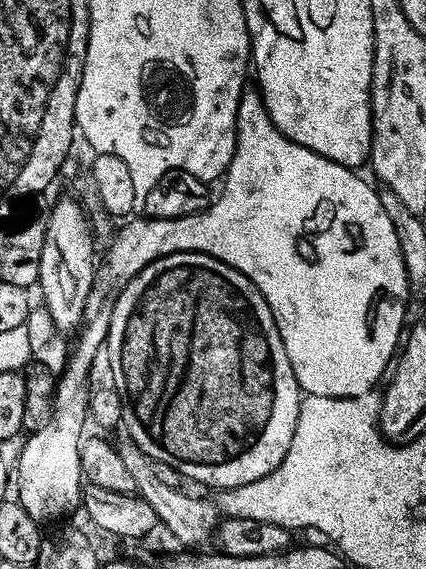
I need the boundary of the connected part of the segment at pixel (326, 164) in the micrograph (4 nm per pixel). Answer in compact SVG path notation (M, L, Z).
M247 88L239 95L239 107L235 117L235 151L233 160L229 164L227 173L222 179L223 191L219 194L219 199L212 201L203 210L198 210L196 214L186 214L180 218L148 218L146 216L132 217L124 221L123 226L115 234L115 239L111 242L111 247L107 250L107 255L102 256L95 271L95 284L91 287L89 296L85 300L85 310L83 312L83 321L77 331L79 339L75 342L75 351L71 354L71 359L67 362L67 367L63 370L63 375L58 375L55 384L55 409L51 411L51 419L47 421L37 431L26 435L27 443L23 446L23 451L19 454L19 494L17 501L33 520L40 524L51 522L54 518L63 518L70 512L74 506L80 505L83 496L83 487L85 485L85 475L83 472L83 461L81 460L81 447L85 441L83 434L83 425L89 422L88 397L89 387L87 388L87 377L91 374L91 365L95 362L95 357L100 357L104 349L107 333L109 332L109 320L111 319L111 310L115 306L115 301L119 299L119 294L153 260L161 260L170 254L180 254L186 250L193 250L197 254L207 254L211 258L221 260L229 264L237 272L241 272L253 283L261 292L261 296L269 304L273 312L273 320L277 324L277 332L285 344L285 356L289 356L289 364L295 373L295 379L299 385L300 391L304 395L316 394L317 396L333 396L334 398L356 398L362 394L368 393L371 386L379 377L388 373L393 359L401 346L401 335L404 333L403 317L407 314L407 294L409 295L409 285L406 274L405 260L402 258L401 244L398 243L397 232L394 231L393 220L385 214L381 208L378 199L378 192L374 185L366 182L352 167L342 166L293 140L289 140L273 124L269 112L263 103L263 96L258 89Z

